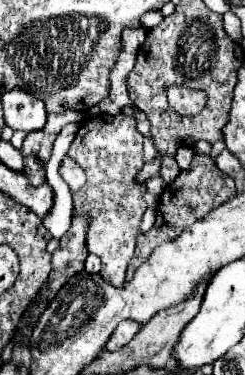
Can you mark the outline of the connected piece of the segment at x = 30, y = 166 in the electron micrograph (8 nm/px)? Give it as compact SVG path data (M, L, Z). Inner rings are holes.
M23 158L27 178L33 186L41 186L45 182L45 166L37 158Z

